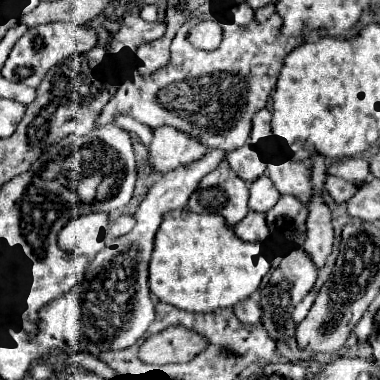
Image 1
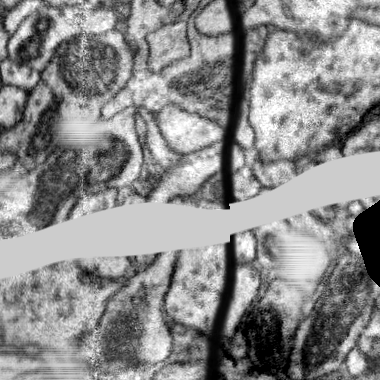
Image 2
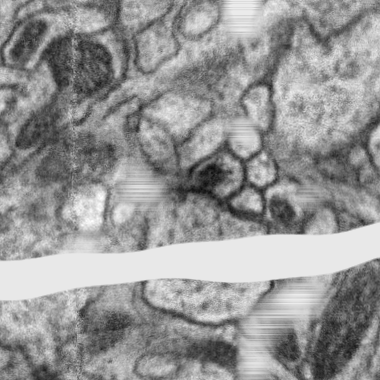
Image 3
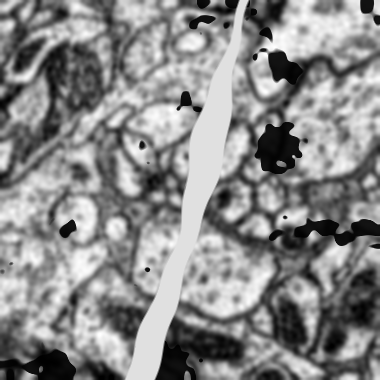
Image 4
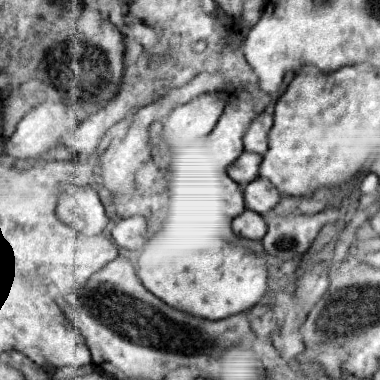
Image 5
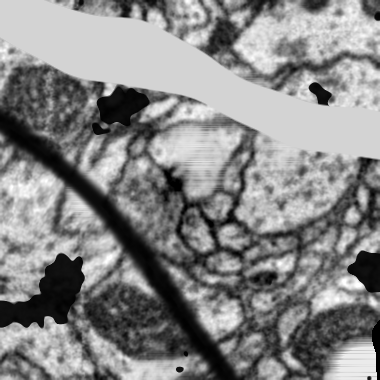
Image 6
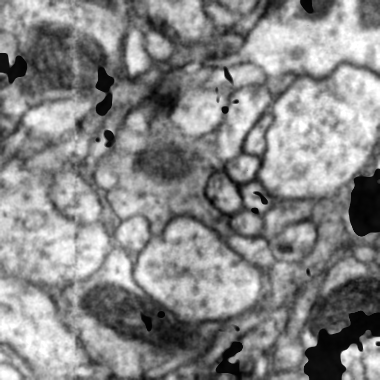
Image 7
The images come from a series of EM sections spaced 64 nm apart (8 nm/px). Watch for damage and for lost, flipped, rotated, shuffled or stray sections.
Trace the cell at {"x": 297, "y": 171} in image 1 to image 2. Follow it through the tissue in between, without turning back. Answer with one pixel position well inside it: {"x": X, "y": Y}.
{"x": 282, "y": 175}

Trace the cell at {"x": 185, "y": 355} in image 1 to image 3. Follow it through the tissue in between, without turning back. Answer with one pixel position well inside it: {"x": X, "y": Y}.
{"x": 156, "y": 366}

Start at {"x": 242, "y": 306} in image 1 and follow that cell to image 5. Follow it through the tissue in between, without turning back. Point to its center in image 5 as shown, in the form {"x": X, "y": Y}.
{"x": 262, "y": 319}

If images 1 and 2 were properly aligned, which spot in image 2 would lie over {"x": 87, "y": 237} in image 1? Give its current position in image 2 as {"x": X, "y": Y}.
{"x": 107, "y": 262}

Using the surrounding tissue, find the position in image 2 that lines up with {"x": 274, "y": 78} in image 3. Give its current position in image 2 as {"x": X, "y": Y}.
{"x": 253, "y": 93}

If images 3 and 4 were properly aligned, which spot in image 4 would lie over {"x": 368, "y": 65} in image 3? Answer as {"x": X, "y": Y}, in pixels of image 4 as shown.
{"x": 379, "y": 95}

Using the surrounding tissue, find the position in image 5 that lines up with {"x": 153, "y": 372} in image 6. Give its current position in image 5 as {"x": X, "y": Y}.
{"x": 148, "y": 360}

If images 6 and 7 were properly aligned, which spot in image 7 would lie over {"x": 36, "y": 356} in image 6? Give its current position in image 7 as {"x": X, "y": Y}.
{"x": 28, "y": 348}

